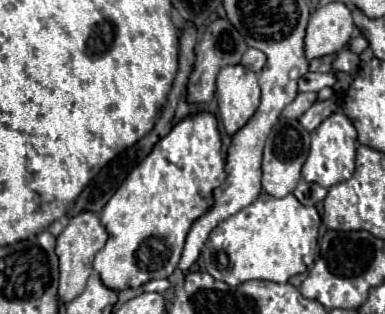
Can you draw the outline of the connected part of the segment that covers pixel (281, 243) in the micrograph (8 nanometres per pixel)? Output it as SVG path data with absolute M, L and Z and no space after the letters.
M260 193L260 197L222 221L218 229L222 229L220 249L214 249L214 255L208 255L204 269L218 281L236 287L250 279L286 283L292 275L304 273L318 254L318 231L321 218L314 206L304 206L293 194L282 199L272 197L268 193Z

